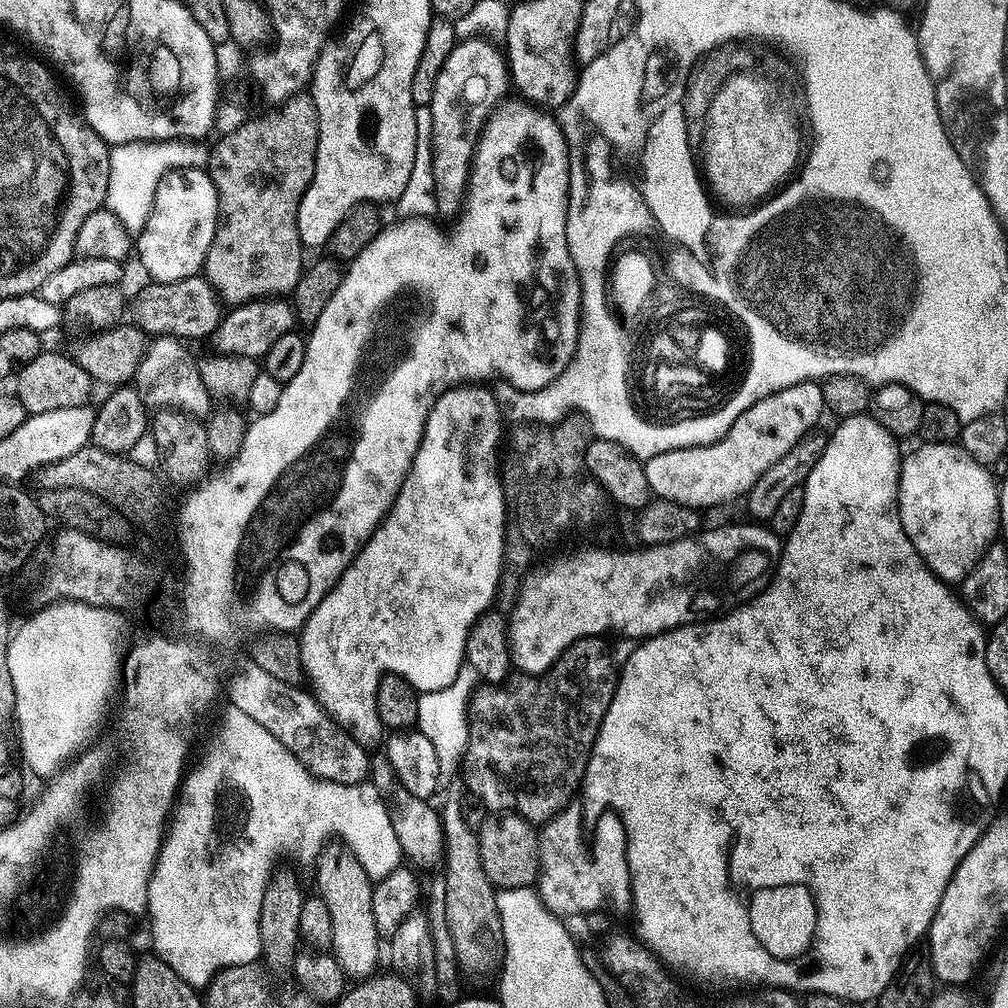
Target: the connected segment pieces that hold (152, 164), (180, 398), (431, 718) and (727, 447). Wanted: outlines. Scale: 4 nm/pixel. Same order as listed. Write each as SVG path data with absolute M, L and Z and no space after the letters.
M135 140L129 144L117 144L109 151L110 182L106 207L118 218L122 218L122 226L133 234L139 234L146 226L146 218L150 218L150 210L154 206L154 190L158 190L158 182L175 168L204 168L208 162L209 149L200 142L182 140Z
M157 336L147 341L146 347L140 356L134 377L134 387L143 398L145 405L153 407L181 408L184 412L204 414L213 405L213 397L208 395L206 386L202 386L202 378L196 369L197 357L188 353L189 345L174 336Z
M467 662L460 667L454 682L445 688L433 692L420 692L418 718L415 727L430 740L438 756L438 770L441 777L447 778L457 774L461 767L463 755L468 751L468 722L472 697L481 683L478 670Z
M803 380L801 384L795 384L794 386L786 386L782 390L778 390L774 394L770 394L766 398L762 398L754 406L750 406L750 410L746 410L741 416L736 418L734 426L730 426L730 430L723 436L718 442L714 442L710 446L694 446L693 448L687 448L686 450L670 450L666 454L658 454L654 458L643 461L644 469L646 470L646 482L650 482L650 491L653 497L661 500L669 500L670 502L678 502L682 506L690 506L697 510L705 510L704 508L712 508L715 504L724 504L727 500L736 500L739 498L747 497L749 490L754 486L754 482L758 482L758 478L762 478L762 474L766 474L766 470L770 470L770 466L774 466L774 462L778 462L782 459L786 453L803 436L809 435L813 431L812 428L820 420L820 415L825 415L826 409L824 406L824 390L819 383Z

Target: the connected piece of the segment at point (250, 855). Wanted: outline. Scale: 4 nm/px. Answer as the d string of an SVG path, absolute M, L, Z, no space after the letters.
M237 710L230 711L224 720L224 737L216 748L213 756L208 756L196 769L189 771L182 782L182 793L178 798L178 807L171 819L166 837L161 845L160 857L156 859L156 868L149 882L148 907L146 916L152 919L152 944L156 947L155 955L189 986L197 990L207 989L208 983L220 973L223 968L251 964L261 959L260 931L258 922L262 914L262 894L266 890L266 882L272 877L277 859L272 856L272 848L276 848L276 840L284 840L284 836L292 836L292 832L300 832L300 816L316 816L316 812L352 812L352 796L344 796L344 784L332 784L329 780L319 780L316 776L298 762L266 726L258 726L254 718L246 718Z

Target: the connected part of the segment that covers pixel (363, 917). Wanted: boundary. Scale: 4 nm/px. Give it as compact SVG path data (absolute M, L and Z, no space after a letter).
M343 842L326 843L315 857L314 863L316 863L315 891L330 909L330 919L334 926L334 938L330 945L331 955L335 956L342 966L345 977L367 978L377 971L376 963L380 960L380 940L382 940L382 933L374 922L374 894L372 893L374 882L366 874L366 870L362 870L362 862L354 858L351 848Z

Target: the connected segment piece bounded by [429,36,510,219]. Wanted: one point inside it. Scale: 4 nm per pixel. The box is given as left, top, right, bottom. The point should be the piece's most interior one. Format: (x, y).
(473, 80)

